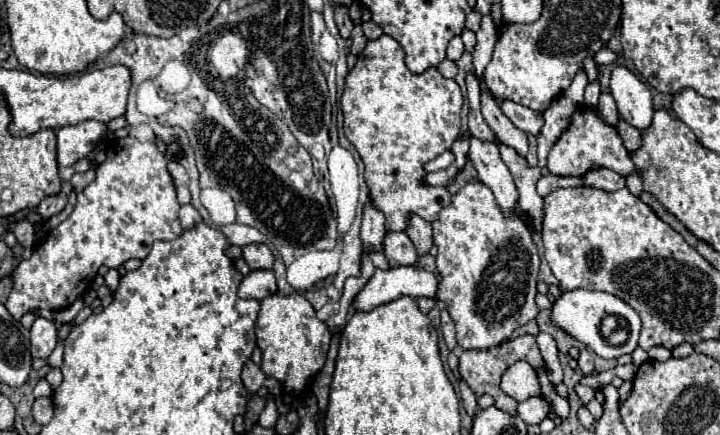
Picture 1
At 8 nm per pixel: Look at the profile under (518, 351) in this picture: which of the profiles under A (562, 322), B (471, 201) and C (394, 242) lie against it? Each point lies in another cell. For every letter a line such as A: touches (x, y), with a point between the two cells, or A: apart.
A: apart
B: touches (488, 347)
C: apart

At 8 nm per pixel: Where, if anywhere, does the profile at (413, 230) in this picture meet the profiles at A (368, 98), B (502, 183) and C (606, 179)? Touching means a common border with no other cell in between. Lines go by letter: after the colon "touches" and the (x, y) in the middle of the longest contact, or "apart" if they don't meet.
A: touches (419, 217)
B: apart
C: apart

